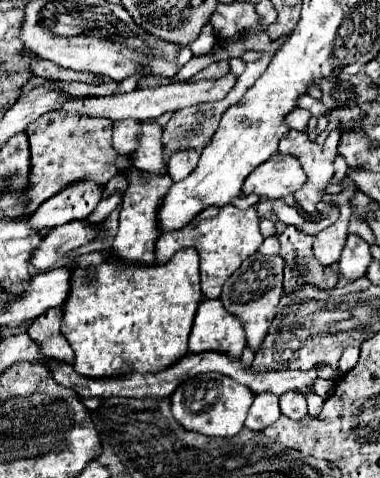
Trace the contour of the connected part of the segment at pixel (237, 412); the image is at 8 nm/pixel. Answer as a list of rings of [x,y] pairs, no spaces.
[[[205,373],[199,375],[187,383],[181,383],[173,395],[173,417],[187,427],[189,431],[197,431],[203,435],[219,435],[219,437],[233,437],[243,429],[247,409],[253,403],[255,393],[241,383],[235,383],[235,379],[221,375],[221,373]]]

